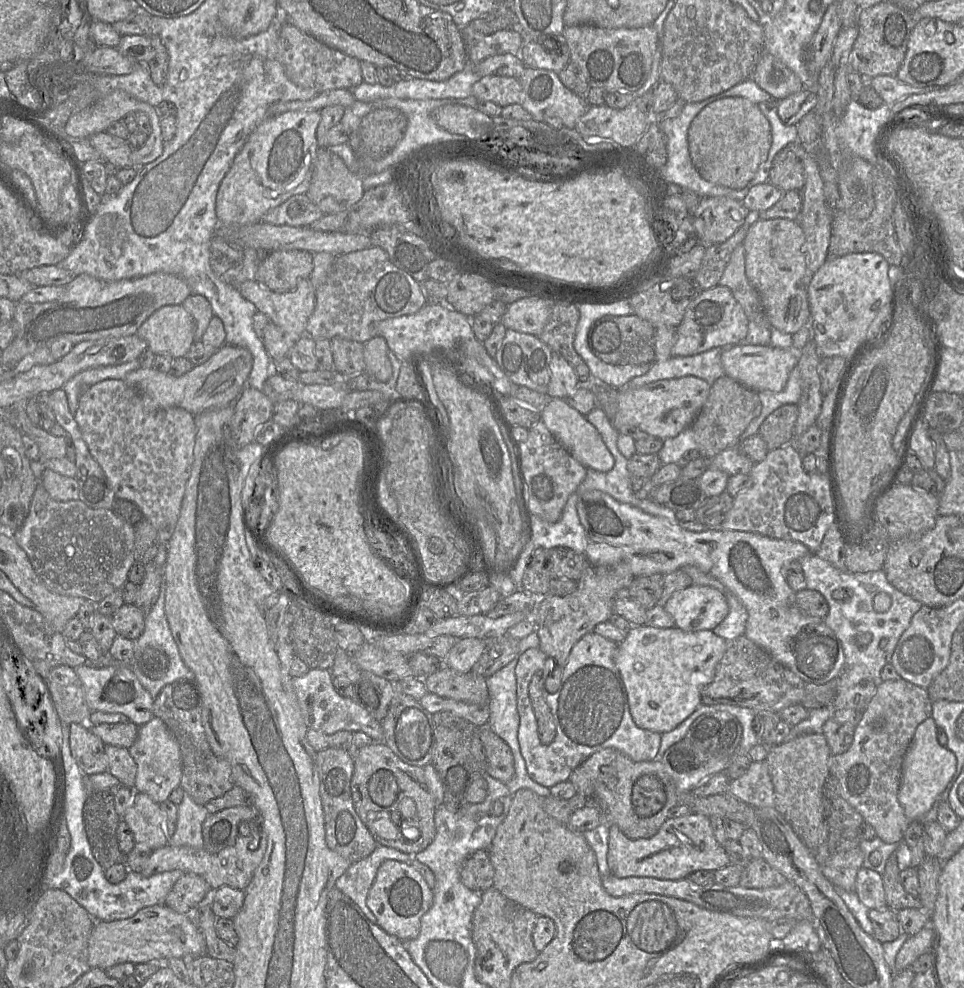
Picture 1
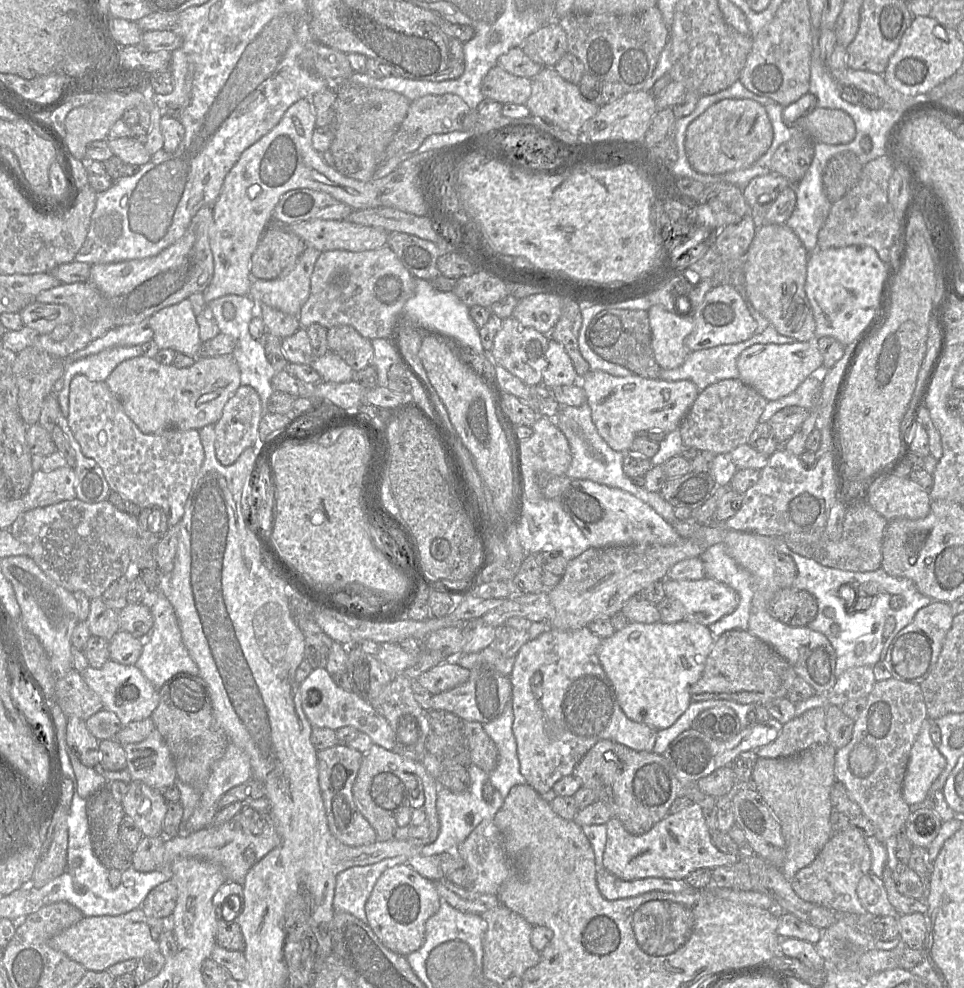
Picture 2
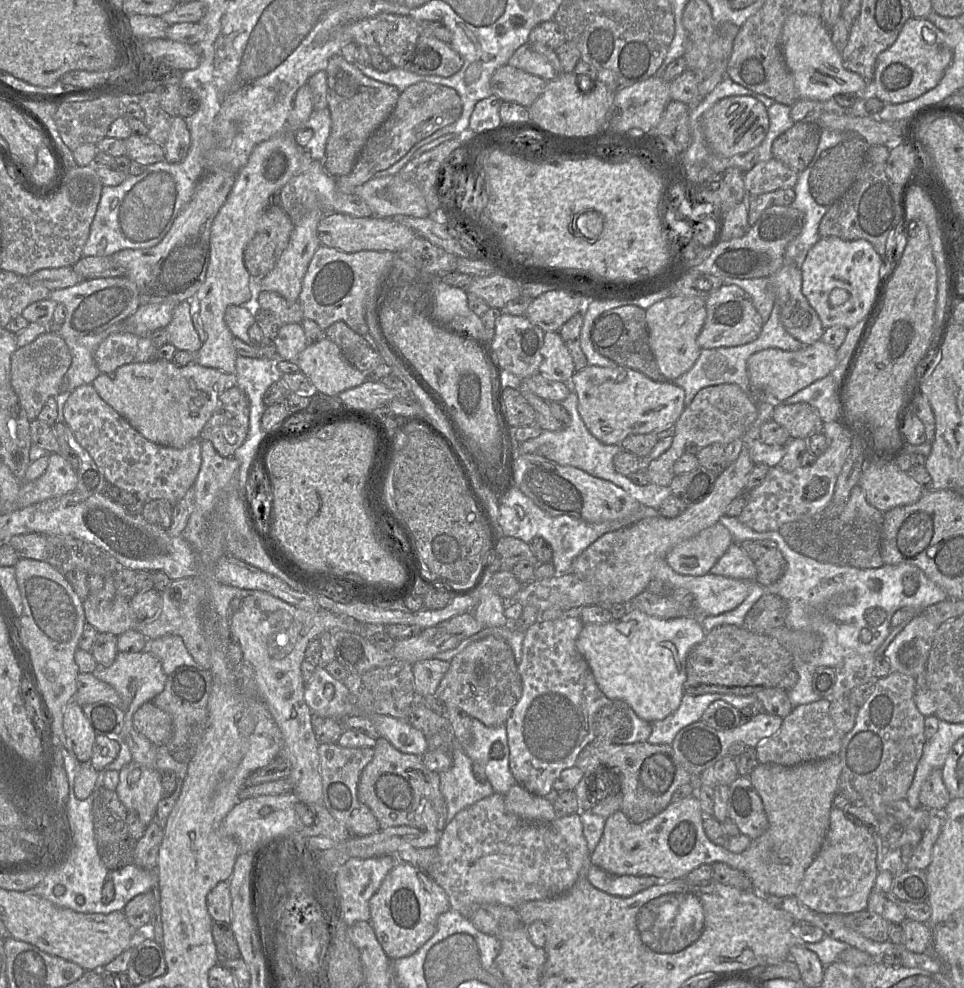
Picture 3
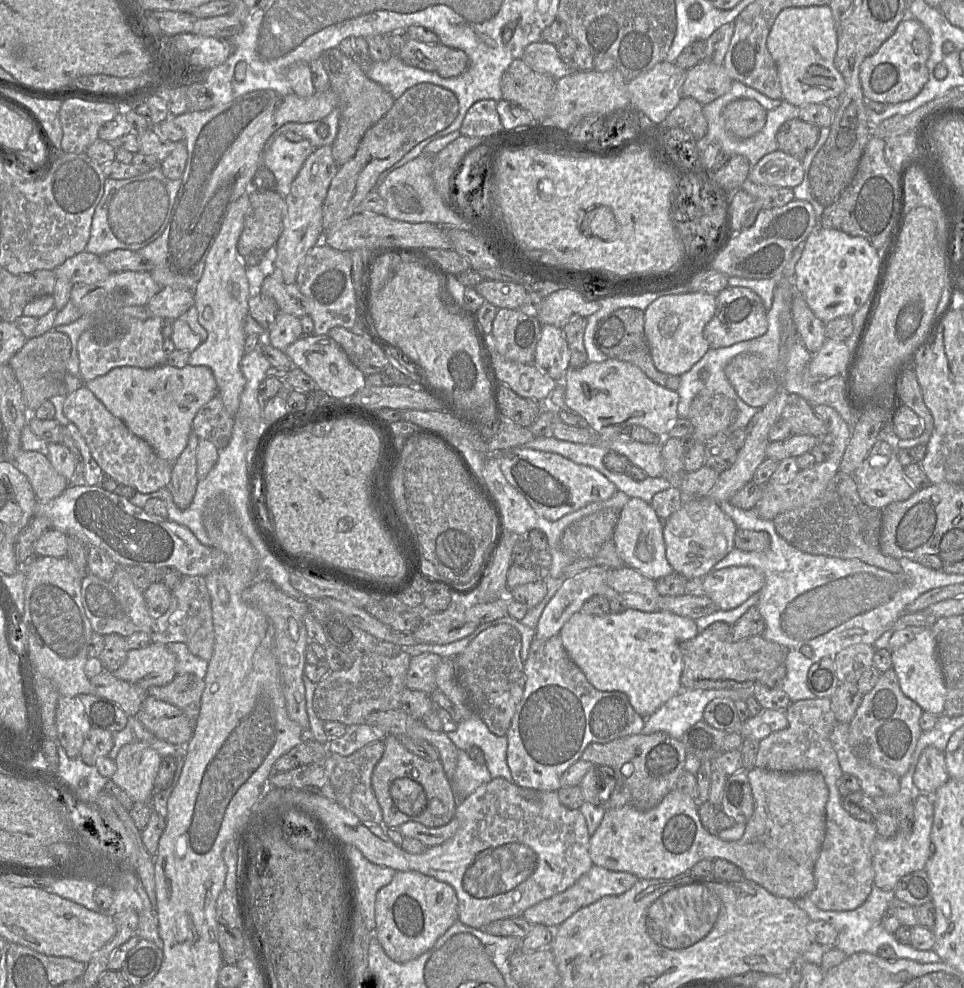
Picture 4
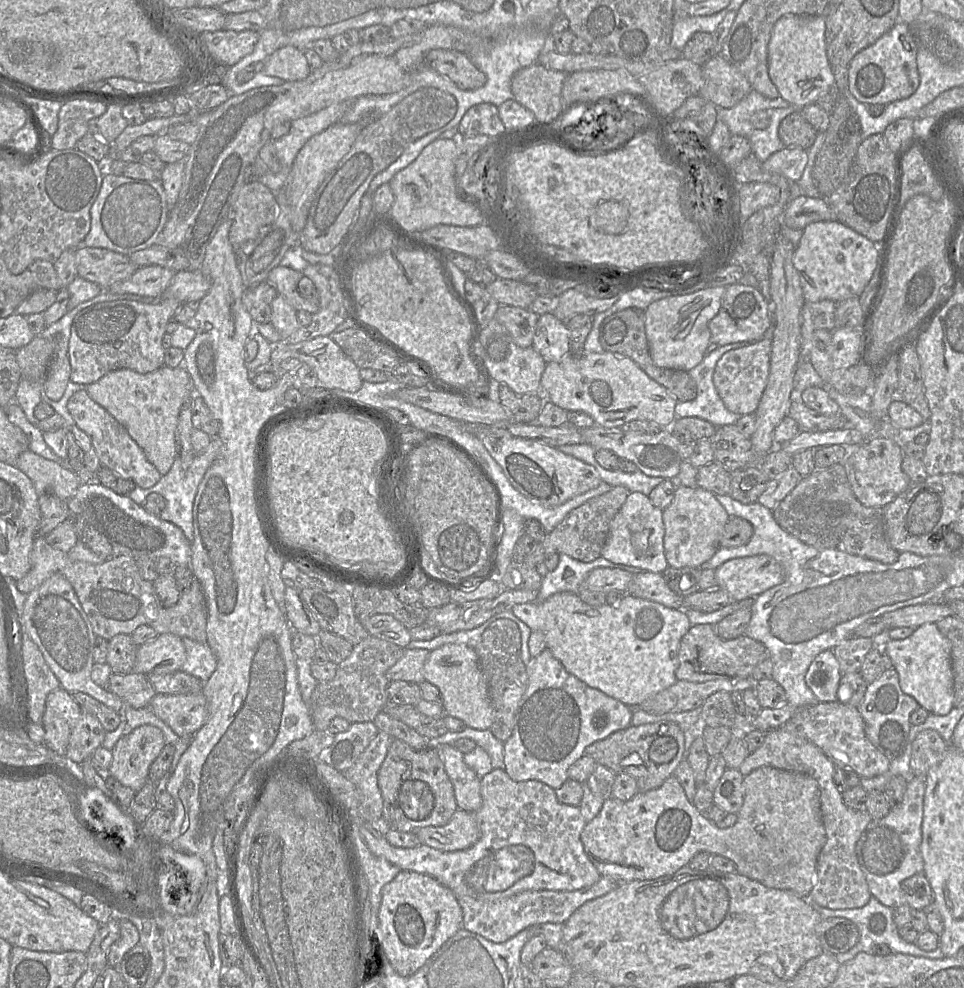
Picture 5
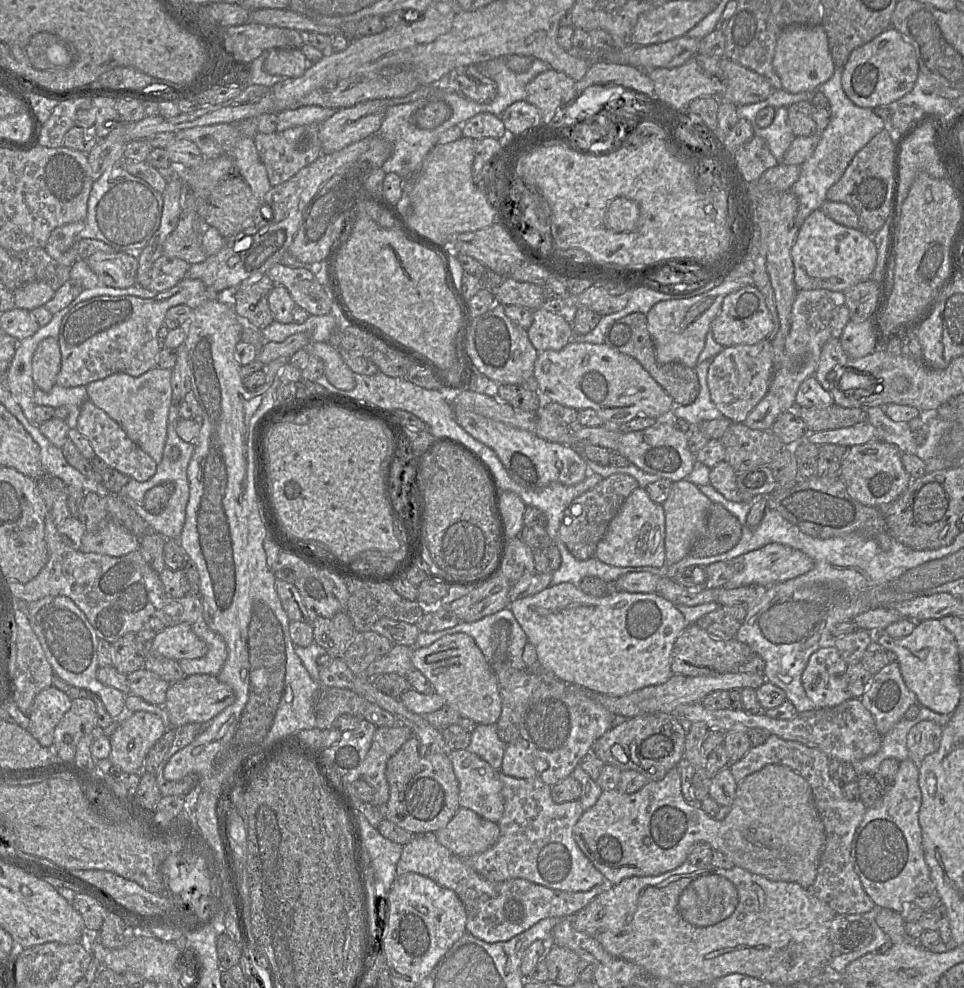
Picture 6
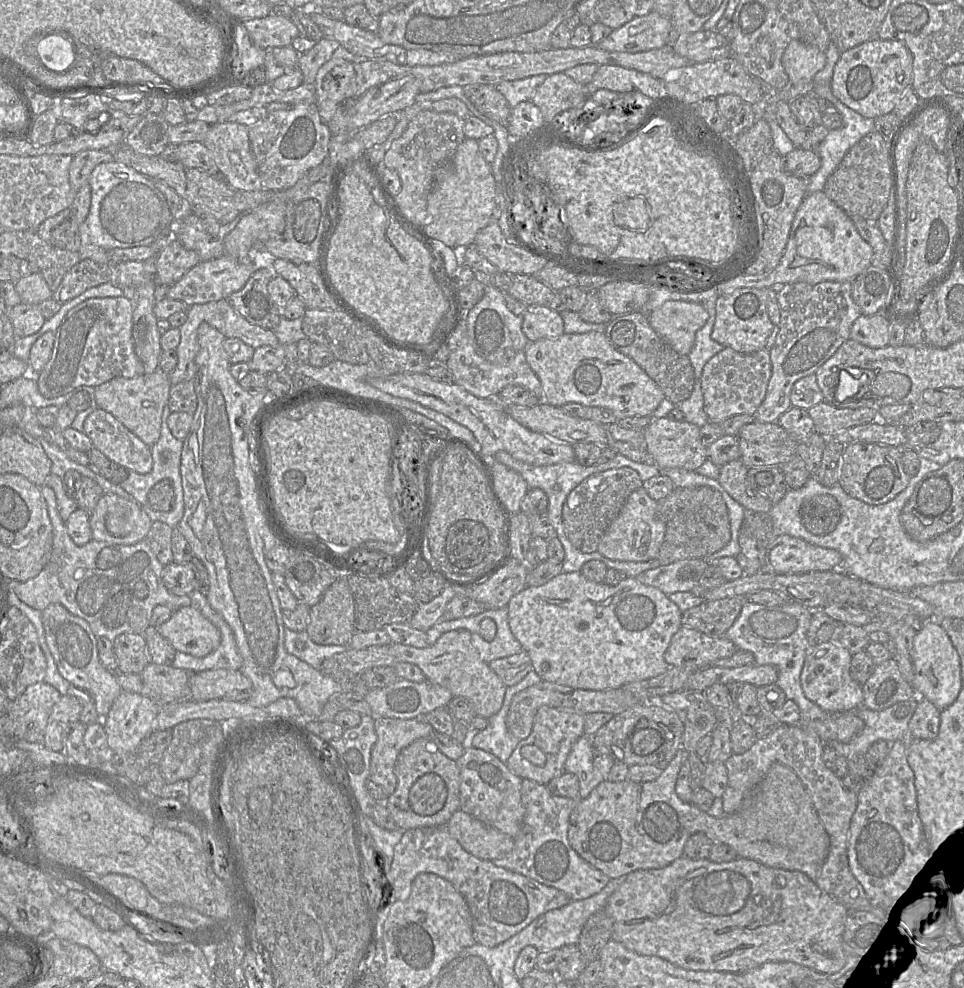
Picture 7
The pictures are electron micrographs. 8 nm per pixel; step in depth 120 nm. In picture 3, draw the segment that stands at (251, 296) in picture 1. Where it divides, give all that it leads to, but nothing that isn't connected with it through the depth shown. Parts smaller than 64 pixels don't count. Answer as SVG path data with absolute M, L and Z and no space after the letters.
M314 209L294 224L286 249L279 257L274 268L261 279L261 291L276 292L289 301L298 300L302 289L302 280L308 265L321 245L317 234L317 226L324 215L323 210Z

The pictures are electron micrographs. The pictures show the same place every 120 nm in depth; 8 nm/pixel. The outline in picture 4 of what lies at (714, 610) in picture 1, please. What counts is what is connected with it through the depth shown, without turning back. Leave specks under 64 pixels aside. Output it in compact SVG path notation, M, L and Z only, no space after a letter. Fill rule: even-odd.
M630 498L620 511L612 540L625 565L644 576L657 580L674 572L666 558L663 520L658 517L650 503L640 498ZM730 566L703 577L703 588L720 610L731 610L764 586L764 575L751 566Z

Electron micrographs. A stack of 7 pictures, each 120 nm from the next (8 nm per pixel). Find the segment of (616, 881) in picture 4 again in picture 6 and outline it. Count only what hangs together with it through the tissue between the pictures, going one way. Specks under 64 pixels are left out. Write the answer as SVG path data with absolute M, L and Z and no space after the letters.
M433 832L414 835L403 845L396 866L396 875L401 876L410 872L426 876L454 891L466 910L466 931L488 943L508 941L545 918L571 918L608 885L608 883L597 885L584 892L567 892L551 889L523 878L490 881L466 864L464 859L442 846Z

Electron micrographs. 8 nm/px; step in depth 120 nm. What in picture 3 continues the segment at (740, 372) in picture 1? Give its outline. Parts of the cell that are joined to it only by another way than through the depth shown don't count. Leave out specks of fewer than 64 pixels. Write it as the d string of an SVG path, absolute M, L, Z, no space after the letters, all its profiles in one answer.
M821 340L804 346L797 351L784 351L778 348L768 348L752 354L747 361L747 373L750 385L753 389L763 392L769 399L776 403L783 403L801 389L815 381L831 374L837 365L837 349L822 342Z

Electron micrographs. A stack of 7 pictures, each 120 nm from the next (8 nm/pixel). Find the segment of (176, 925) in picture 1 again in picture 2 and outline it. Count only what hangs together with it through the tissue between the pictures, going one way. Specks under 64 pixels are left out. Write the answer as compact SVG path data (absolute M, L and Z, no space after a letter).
M141 908L118 916L84 917L77 924L63 930L48 940L48 945L81 964L87 971L106 971L110 966L129 959L140 959L148 953L159 950L158 939L163 931L171 931L171 915L168 918L154 918L145 915Z

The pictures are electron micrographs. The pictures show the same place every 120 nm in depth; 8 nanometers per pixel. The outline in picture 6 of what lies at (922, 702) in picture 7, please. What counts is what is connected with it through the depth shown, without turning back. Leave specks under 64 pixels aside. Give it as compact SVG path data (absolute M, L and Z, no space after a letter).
M924 720L914 725L907 735L909 758L919 766L922 760L934 753L940 746L942 727L930 720Z

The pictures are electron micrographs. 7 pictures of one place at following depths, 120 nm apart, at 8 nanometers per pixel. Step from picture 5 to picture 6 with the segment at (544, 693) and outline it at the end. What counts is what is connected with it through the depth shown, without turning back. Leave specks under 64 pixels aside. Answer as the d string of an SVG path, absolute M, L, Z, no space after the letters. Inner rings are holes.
M541 668L540 674L541 684L527 703L520 734L506 746L501 772L515 778L538 778L553 786L572 775L596 740L615 726L615 715L577 689L584 686L567 684ZM536 758L547 761L548 767L543 772L534 768Z

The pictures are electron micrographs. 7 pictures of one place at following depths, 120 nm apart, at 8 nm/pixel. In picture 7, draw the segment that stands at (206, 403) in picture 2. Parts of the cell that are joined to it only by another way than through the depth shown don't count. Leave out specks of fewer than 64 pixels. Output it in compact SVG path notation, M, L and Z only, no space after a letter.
M158 369L131 379L116 377L95 387L94 394L98 408L112 414L147 446L152 447L160 437L161 417L169 399L170 388L169 375Z

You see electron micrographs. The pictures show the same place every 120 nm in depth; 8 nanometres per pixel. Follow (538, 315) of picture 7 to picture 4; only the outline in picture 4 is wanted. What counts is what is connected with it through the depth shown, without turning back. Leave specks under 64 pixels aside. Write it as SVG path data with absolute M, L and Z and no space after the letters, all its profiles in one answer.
M552 325L541 326L534 366L553 380L561 379L570 368L570 352L562 329Z

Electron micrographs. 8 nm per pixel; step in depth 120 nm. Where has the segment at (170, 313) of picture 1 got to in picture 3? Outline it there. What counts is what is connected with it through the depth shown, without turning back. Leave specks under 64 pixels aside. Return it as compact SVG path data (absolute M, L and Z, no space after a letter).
M195 298L177 304L173 310L172 320L165 330L169 344L177 350L196 354L203 343L192 322L190 301L194 301L194 307L197 308Z

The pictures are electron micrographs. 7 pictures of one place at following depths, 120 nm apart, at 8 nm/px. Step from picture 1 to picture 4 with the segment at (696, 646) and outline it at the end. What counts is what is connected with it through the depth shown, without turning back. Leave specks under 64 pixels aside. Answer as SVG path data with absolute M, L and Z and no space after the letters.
M626 609L621 613L596 616L578 611L559 632L570 659L583 671L587 680L600 691L620 691L628 696L632 708L647 718L681 689L682 654L680 643L698 634L694 619L666 611Z

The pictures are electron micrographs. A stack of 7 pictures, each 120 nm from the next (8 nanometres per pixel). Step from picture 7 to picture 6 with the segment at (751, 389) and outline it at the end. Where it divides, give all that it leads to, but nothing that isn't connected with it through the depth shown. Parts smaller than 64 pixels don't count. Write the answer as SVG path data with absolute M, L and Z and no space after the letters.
M769 339L754 345L724 347L708 369L707 383L711 400L725 418L732 423L743 423L768 392L773 375L772 342Z

